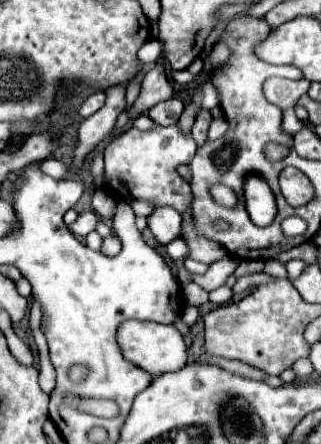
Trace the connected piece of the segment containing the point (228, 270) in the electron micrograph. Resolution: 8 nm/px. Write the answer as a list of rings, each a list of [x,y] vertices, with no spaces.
[[[226,256],[226,258],[218,260],[218,262],[210,264],[210,268],[208,268],[206,274],[192,275],[192,282],[198,284],[198,286],[202,286],[204,290],[212,292],[212,290],[216,290],[216,288],[220,288],[220,286],[226,284],[228,276],[234,274],[234,270],[236,270],[238,264],[240,264],[240,260],[236,256]]]

